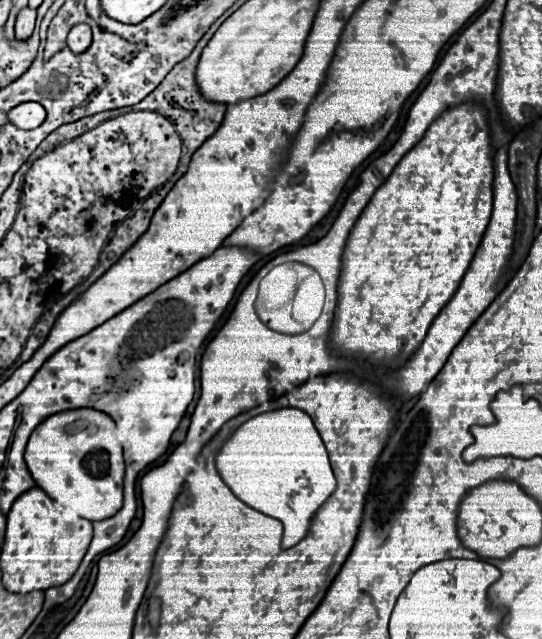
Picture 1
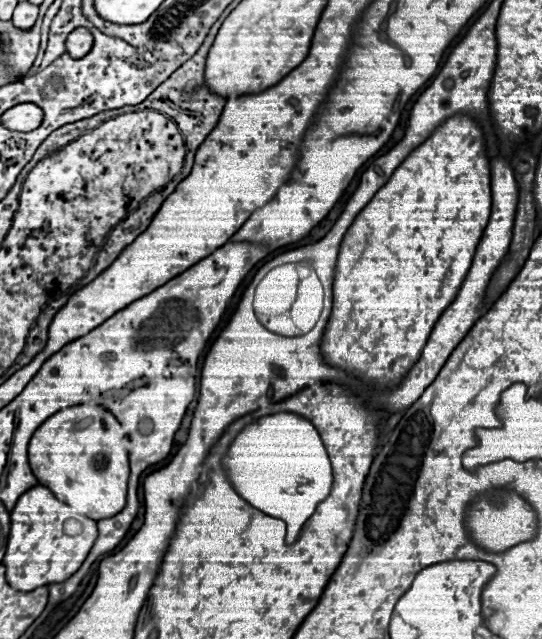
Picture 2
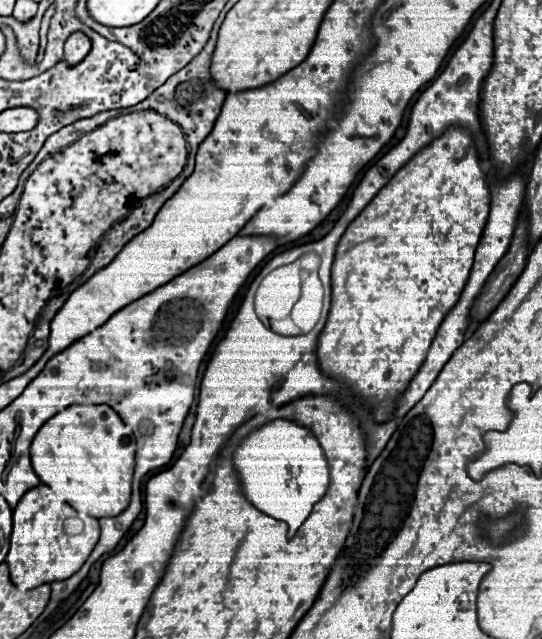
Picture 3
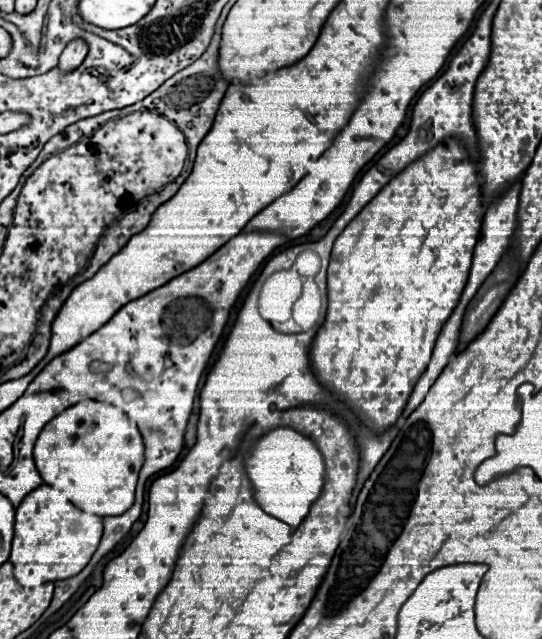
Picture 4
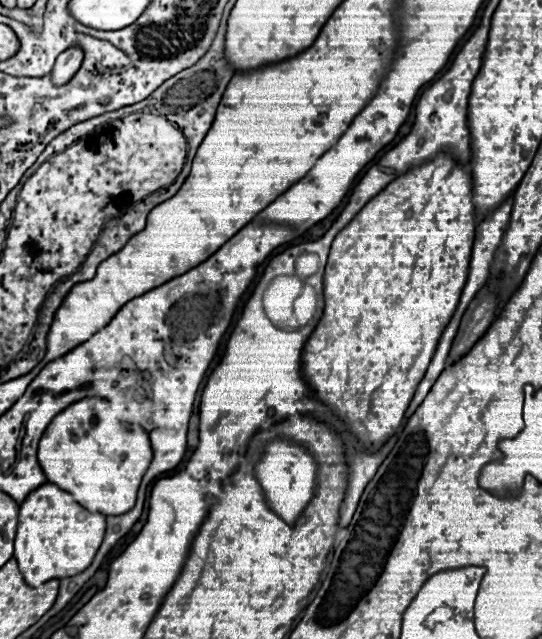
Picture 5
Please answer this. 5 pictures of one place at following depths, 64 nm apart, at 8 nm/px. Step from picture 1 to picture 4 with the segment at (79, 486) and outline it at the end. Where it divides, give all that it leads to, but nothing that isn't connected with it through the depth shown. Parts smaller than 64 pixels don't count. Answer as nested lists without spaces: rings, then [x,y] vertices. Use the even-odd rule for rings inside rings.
[[[88,400],[66,408],[46,424],[34,446],[34,460],[44,484],[68,494],[86,514],[120,516],[134,504],[144,452],[142,434],[124,412],[106,412],[104,402]]]

